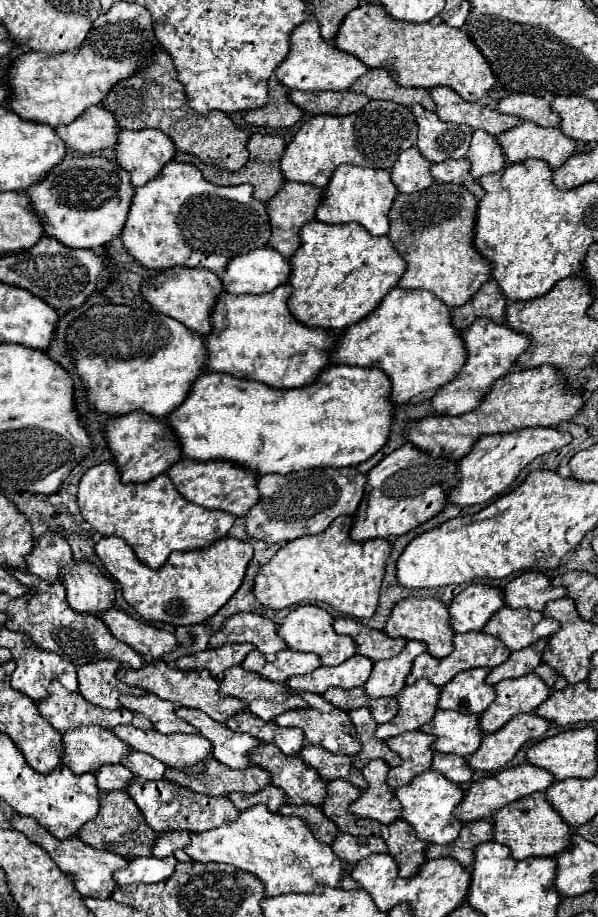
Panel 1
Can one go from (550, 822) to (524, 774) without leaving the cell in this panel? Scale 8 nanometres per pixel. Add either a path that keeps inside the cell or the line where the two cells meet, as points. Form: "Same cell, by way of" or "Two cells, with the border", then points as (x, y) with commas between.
Two cells, with the border (489, 819), (494, 812), (501, 810), (504, 806), (520, 798), (529, 796), (534, 792), (545, 792)

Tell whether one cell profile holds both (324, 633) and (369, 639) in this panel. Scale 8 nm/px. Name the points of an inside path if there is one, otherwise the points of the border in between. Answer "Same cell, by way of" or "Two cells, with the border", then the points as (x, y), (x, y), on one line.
Two cells, with the border (334, 620), (333, 627), (336, 631), (336, 634), (345, 635), (345, 637), (351, 639), (351, 641), (355, 644), (355, 654)

